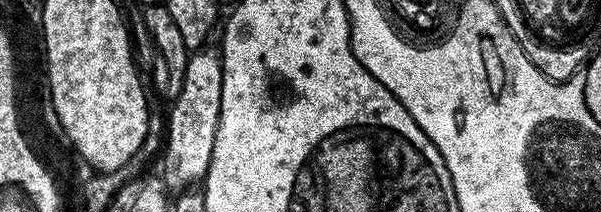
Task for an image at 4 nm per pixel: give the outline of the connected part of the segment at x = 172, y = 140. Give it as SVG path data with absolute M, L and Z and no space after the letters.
M220 50L194 51L187 61L183 81L176 88L177 100L169 115L167 111L167 134L163 139L165 172L163 178L170 192L180 193L196 188L204 180L211 165L211 153L215 145L215 133L221 116L223 97L223 65Z

